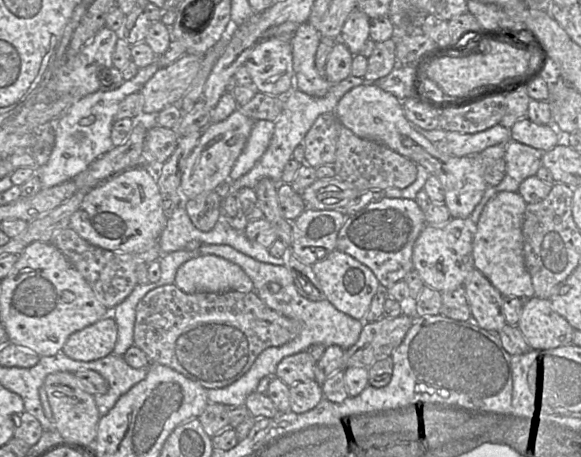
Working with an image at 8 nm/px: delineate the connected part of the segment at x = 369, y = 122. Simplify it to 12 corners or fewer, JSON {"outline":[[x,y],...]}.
{"outline":[[359,85],[335,115],[360,138],[426,168],[451,218],[468,218],[488,185],[485,167],[507,143],[457,157],[407,119],[402,102]]}

